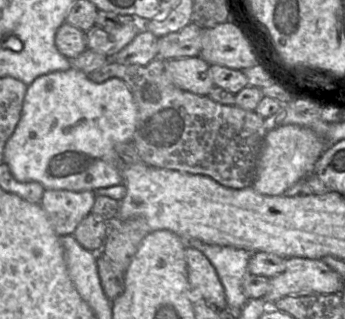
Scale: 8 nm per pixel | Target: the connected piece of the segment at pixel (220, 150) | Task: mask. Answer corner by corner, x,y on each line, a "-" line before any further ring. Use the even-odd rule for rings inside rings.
155,58
147,65
108,62
87,75
95,83
117,77
128,85
137,105
137,124
132,143
145,164
206,175
229,188
251,186
267,133
265,118
255,111
223,105
208,95
178,88
169,79
166,60
169,59

